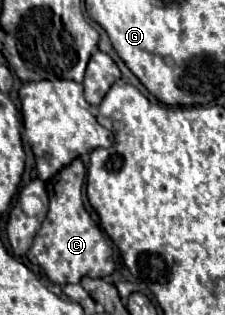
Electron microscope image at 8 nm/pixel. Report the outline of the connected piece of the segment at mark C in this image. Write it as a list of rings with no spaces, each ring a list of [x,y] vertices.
[[[80,159],[60,169],[50,181],[46,181],[46,193],[50,197],[48,215],[36,233],[34,245],[28,251],[28,259],[44,269],[48,279],[58,285],[80,283],[84,275],[92,279],[106,277],[114,271],[114,253],[102,231],[96,227],[88,211],[84,209],[82,186],[85,183],[86,168]]]

